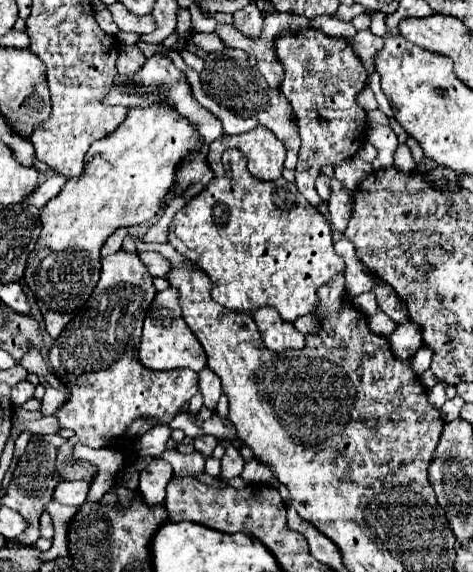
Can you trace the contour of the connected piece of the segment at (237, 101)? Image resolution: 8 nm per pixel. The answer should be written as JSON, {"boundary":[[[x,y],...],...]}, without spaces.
{"boundary":[[[223,49],[209,53],[205,57],[205,69],[199,73],[203,91],[219,105],[229,109],[239,117],[255,117],[261,125],[269,127],[277,139],[283,141],[286,149],[285,168],[295,169],[299,153],[299,133],[295,123],[295,111],[291,111],[291,103],[279,89],[271,89],[267,81],[261,77],[257,67],[247,63],[247,53],[241,49]]]}

